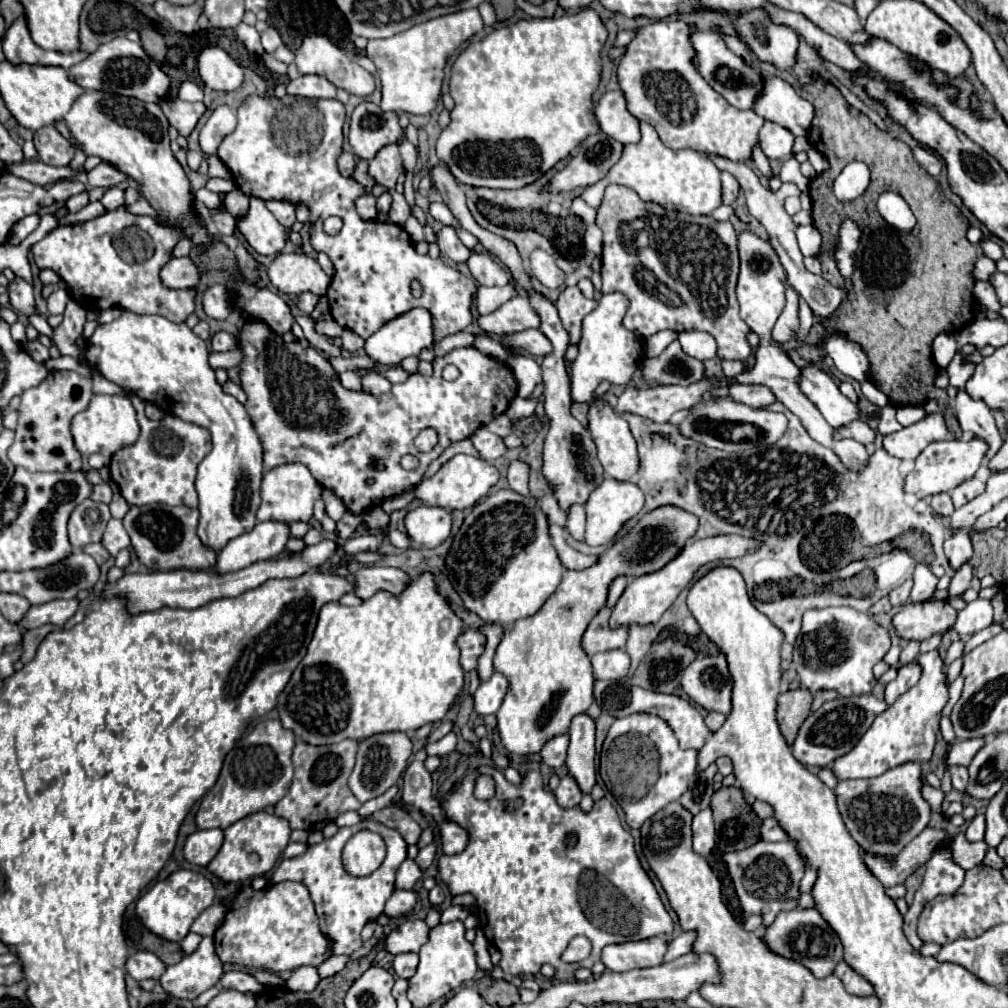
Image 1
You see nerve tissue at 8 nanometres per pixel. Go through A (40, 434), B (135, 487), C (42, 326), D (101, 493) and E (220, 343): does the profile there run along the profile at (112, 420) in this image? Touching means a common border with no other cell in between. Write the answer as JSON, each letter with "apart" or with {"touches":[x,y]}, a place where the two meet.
{"A":{"touches":[71,432]},"B":{"touches":[136,439]},"C":"apart","D":"apart","E":"apart"}

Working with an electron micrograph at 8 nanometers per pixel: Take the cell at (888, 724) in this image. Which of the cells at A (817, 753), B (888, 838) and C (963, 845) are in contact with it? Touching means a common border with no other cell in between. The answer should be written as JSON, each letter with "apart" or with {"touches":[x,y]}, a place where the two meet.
{"A":{"touches":[860,737]},"B":{"touches":[883,772]},"C":"apart"}

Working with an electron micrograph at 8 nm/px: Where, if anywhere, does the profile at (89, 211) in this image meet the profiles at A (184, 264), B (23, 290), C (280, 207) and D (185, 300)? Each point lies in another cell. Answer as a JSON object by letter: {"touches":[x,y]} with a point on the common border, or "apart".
{"A":"apart","B":"apart","C":"apart","D":{"touches":[83,221]}}

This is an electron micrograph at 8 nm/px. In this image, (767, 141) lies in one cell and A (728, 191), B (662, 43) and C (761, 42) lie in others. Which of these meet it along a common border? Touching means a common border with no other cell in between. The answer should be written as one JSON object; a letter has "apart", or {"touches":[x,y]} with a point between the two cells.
{"A":"apart","B":{"touches":[759,130]},"C":"apart"}

